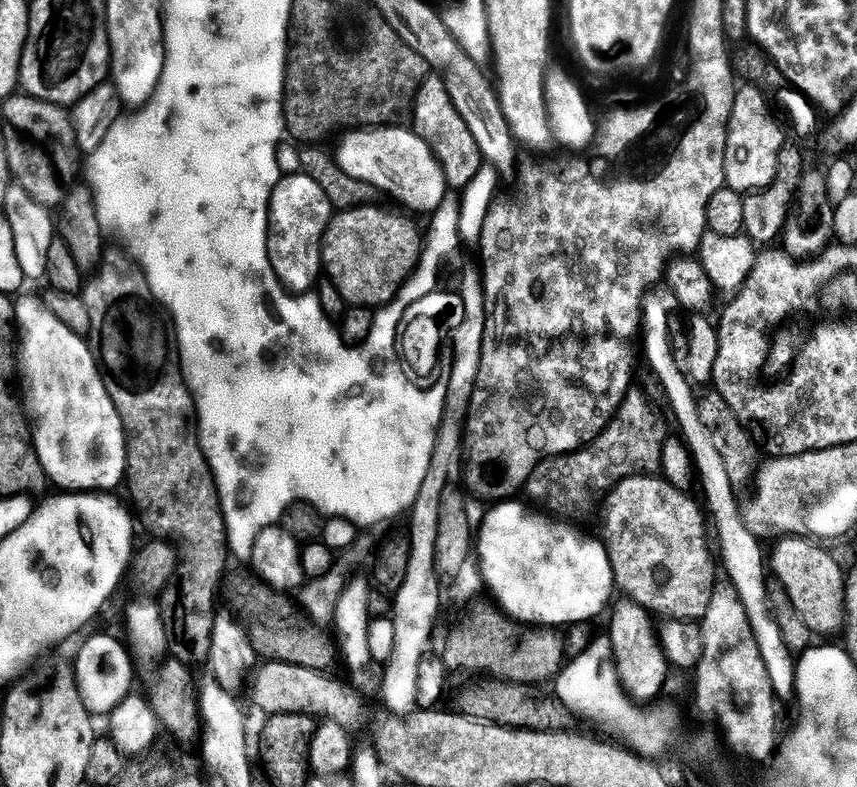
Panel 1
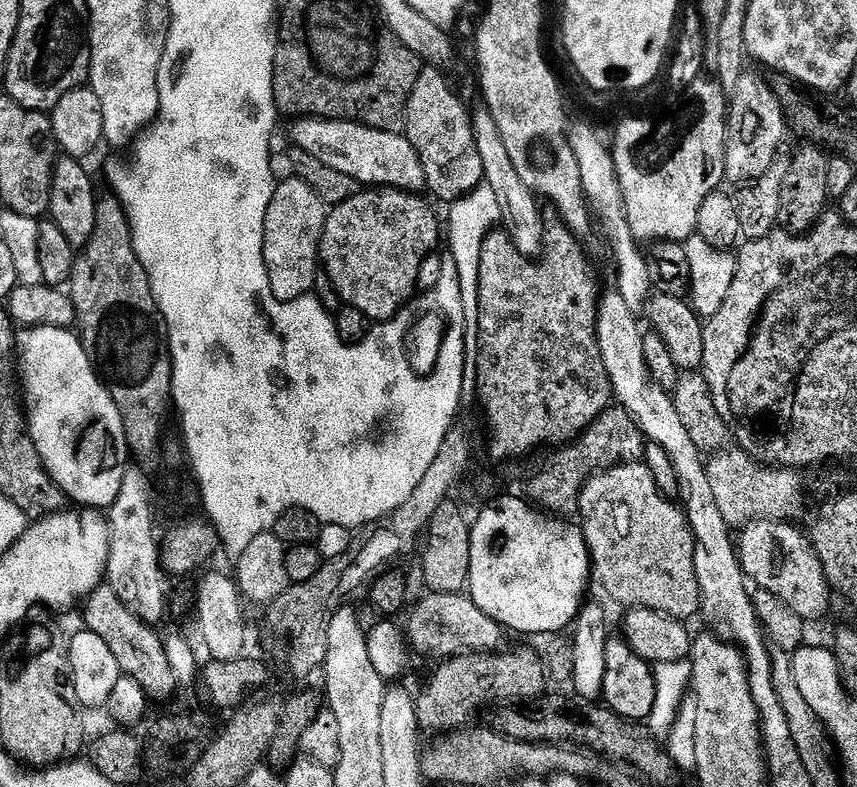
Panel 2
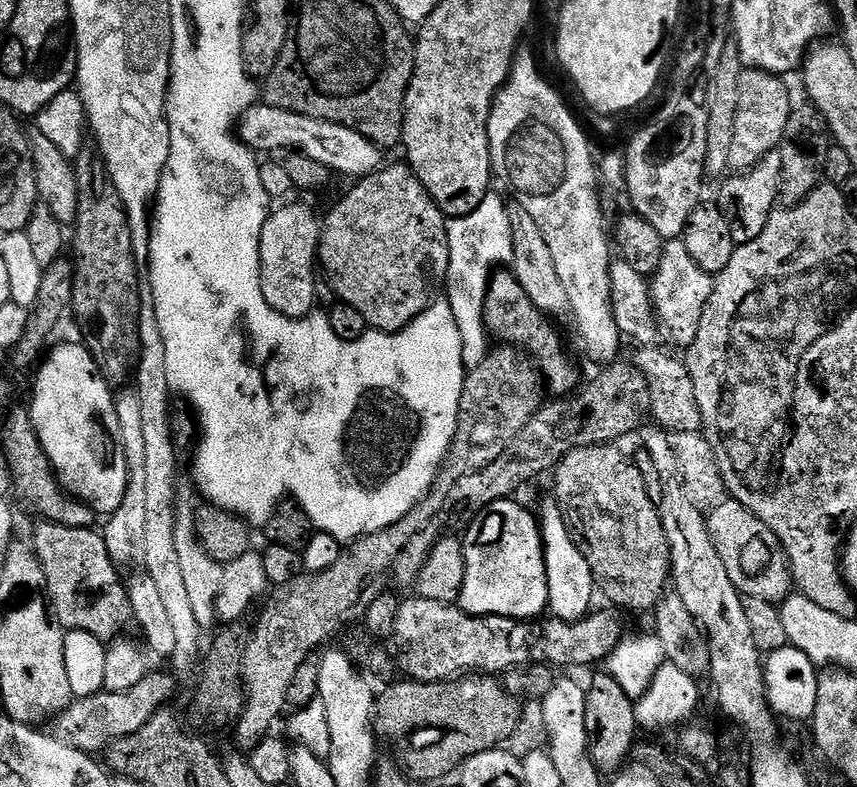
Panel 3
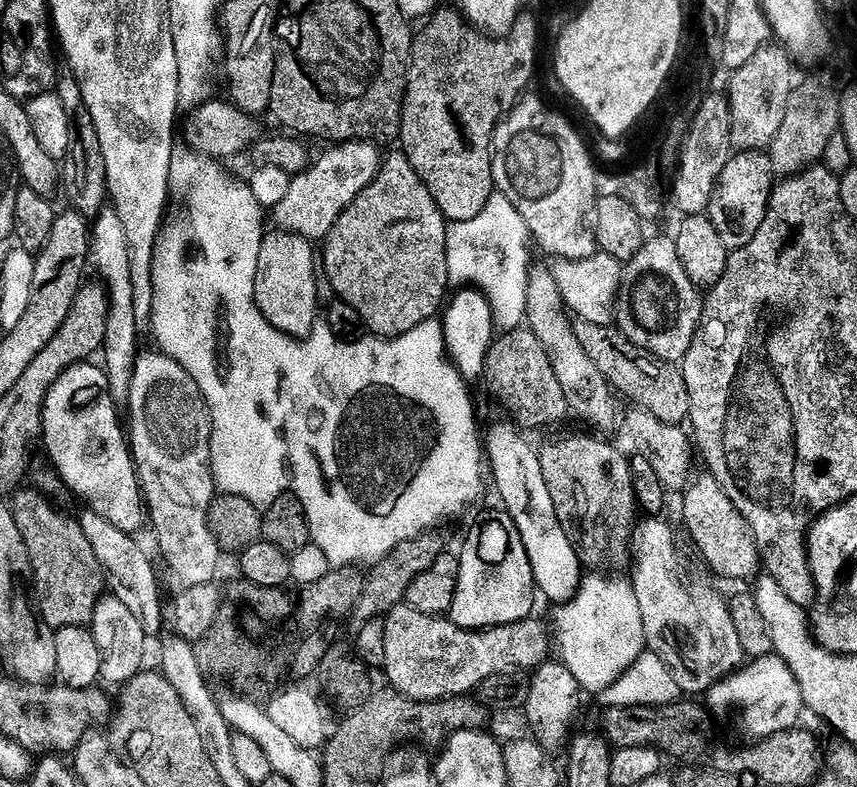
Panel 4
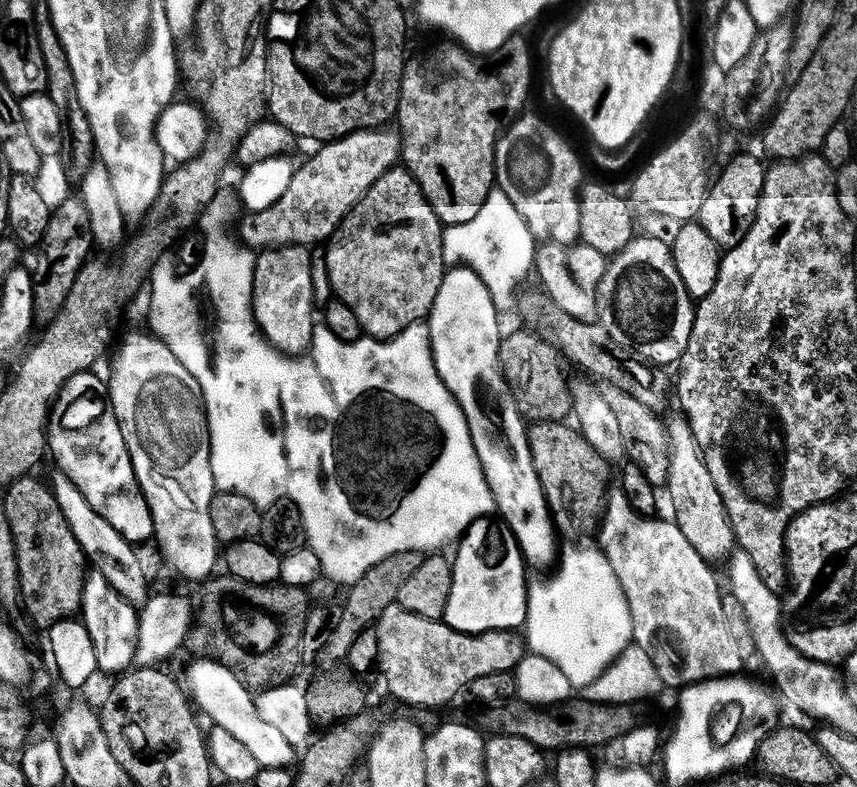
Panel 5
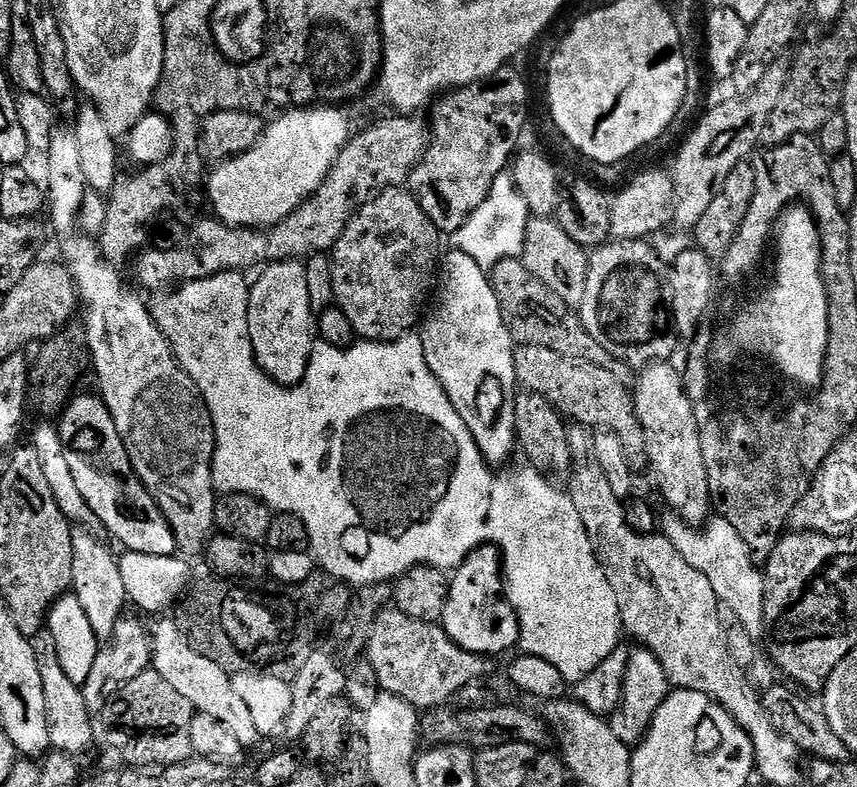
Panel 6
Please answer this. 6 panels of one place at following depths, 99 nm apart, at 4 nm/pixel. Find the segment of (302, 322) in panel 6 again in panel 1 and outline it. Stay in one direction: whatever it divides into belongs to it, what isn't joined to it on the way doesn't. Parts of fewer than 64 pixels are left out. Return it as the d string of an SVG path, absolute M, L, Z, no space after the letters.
M297 174L284 176L276 183L268 207L268 257L274 274L287 291L308 294L317 287L322 276L320 243L334 215L326 190L314 178Z

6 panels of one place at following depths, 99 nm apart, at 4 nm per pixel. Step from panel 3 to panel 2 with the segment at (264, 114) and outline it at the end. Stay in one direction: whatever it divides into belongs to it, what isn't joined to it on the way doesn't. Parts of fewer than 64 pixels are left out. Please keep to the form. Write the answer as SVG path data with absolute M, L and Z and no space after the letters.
M300 118L292 128L292 144L314 154L318 162L350 174L361 186L383 186L400 188L403 192L425 191L424 171L418 154L400 132L383 132L368 128L364 124L355 124L349 120L321 120L319 118Z

